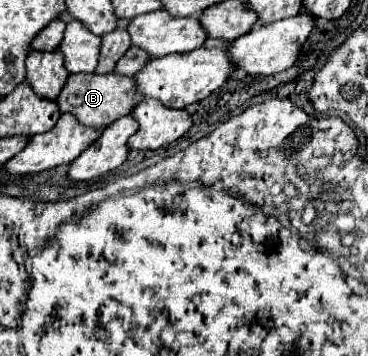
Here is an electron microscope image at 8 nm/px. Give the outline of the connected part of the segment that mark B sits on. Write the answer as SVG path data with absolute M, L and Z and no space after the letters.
M77 73L77 75L69 75L65 87L61 89L55 101L61 113L75 115L81 125L93 127L93 129L105 129L115 119L129 115L129 111L135 107L135 101L137 101L135 81L133 77L125 77L117 73L107 73L107 75Z

